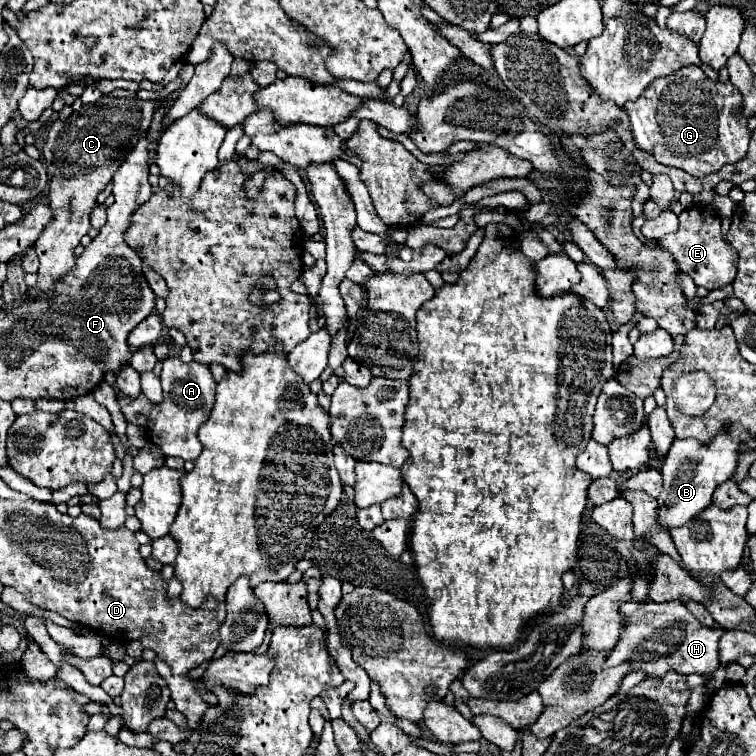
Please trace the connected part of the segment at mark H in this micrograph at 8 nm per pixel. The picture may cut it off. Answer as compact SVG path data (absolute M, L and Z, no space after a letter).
M624 602L618 610L624 618L620 638L604 660L604 668L620 666L626 662L630 672L644 672L646 676L664 676L670 670L678 674L706 674L718 668L718 640L724 634L720 626L702 626L684 604L680 602Z

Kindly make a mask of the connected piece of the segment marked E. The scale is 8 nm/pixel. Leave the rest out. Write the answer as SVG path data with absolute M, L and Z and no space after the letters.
M692 206L680 214L680 228L676 234L668 234L658 242L668 254L674 256L674 262L678 270L688 274L696 286L704 286L706 290L724 288L730 284L736 276L734 262L738 254L730 248L728 242L724 242L720 232L720 216L712 208Z

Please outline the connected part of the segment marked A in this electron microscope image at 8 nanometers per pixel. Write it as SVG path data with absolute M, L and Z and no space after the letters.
M168 356L162 362L164 402L160 406L152 406L148 414L148 434L150 440L164 452L164 456L180 456L184 460L196 460L200 456L202 444L198 442L196 432L210 416L210 410L214 406L214 388L216 382L212 378L210 366L198 362L184 364L178 356Z

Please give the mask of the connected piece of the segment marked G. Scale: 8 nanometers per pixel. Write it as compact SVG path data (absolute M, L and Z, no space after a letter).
M692 64L654 80L636 102L624 104L624 110L630 116L630 130L640 150L652 154L660 164L702 178L746 156L748 120L736 120L730 114L736 104L740 104L740 96L730 82L714 82L700 66Z

